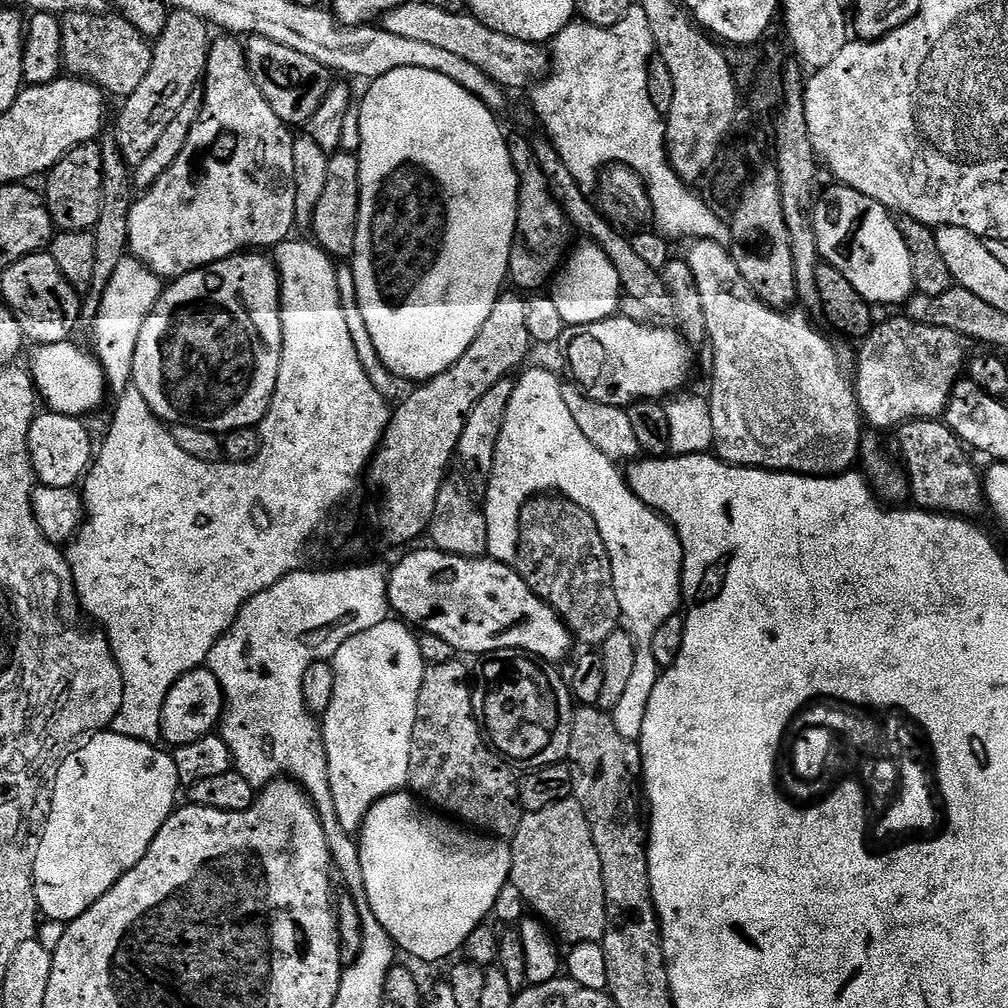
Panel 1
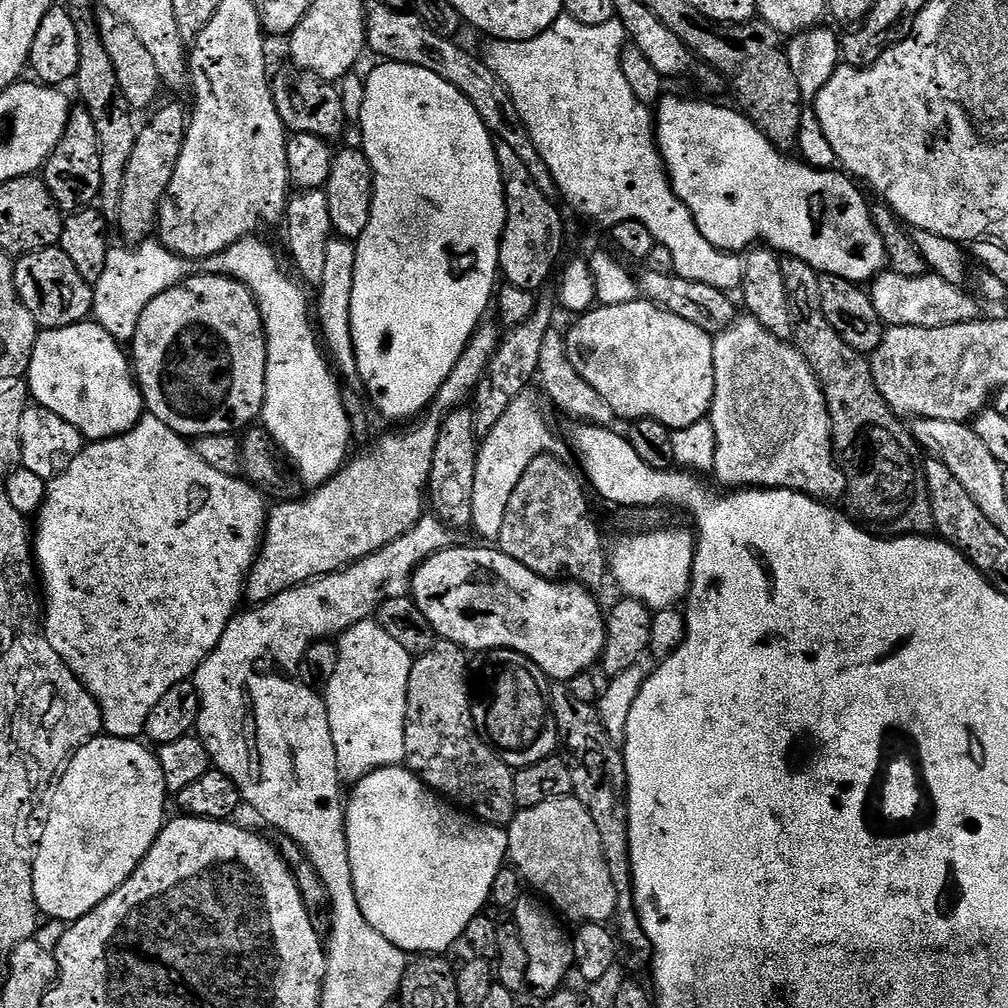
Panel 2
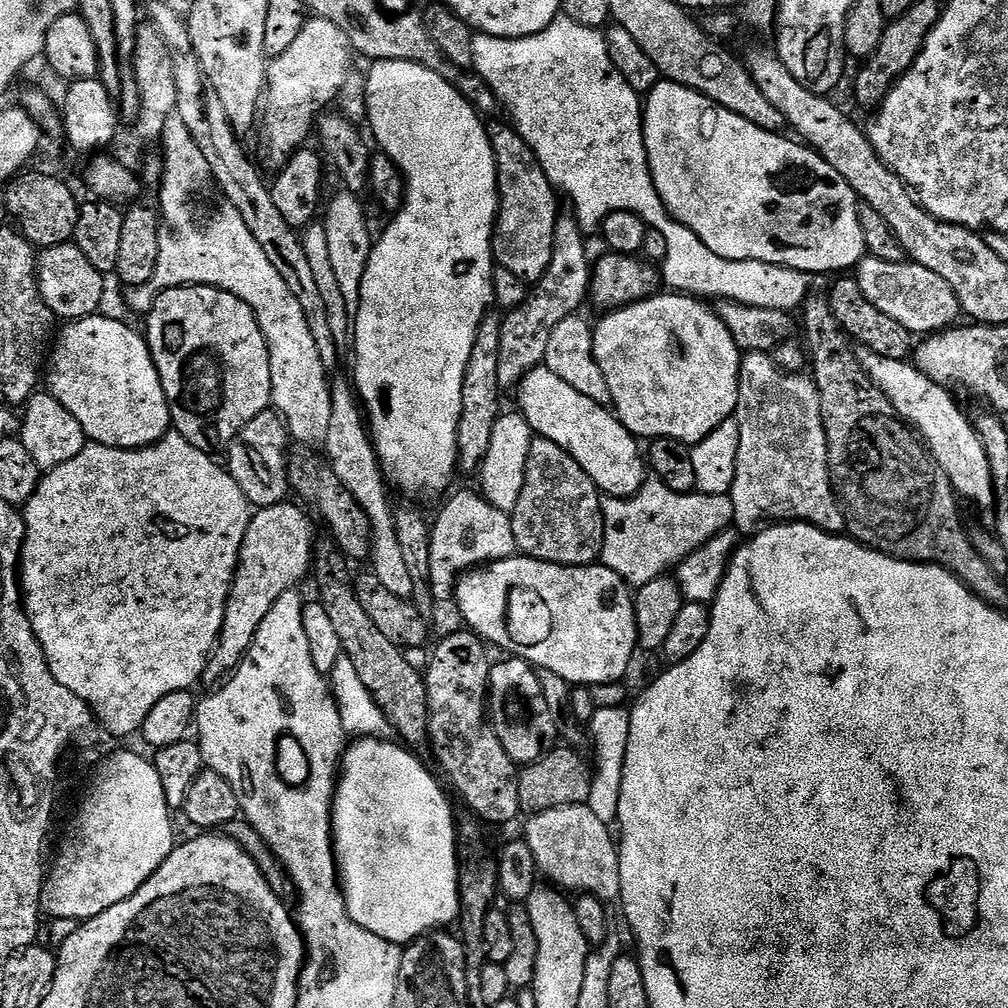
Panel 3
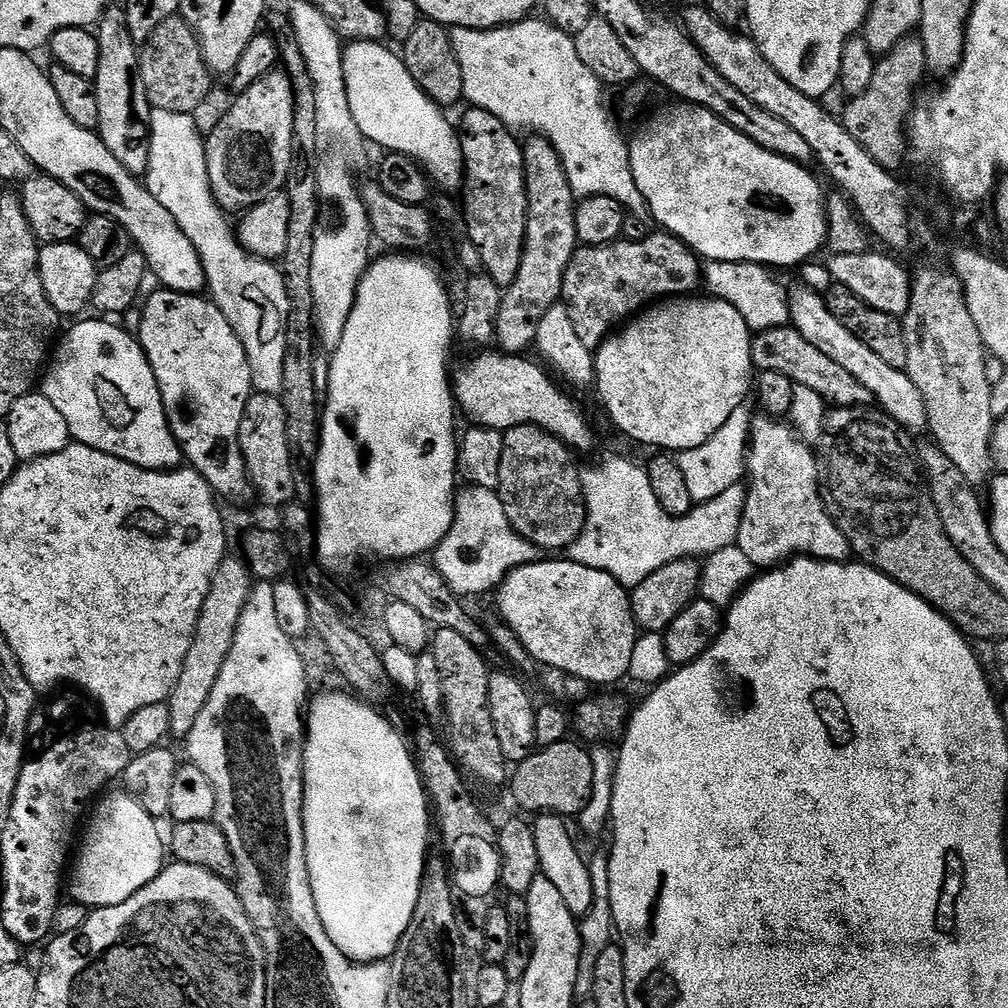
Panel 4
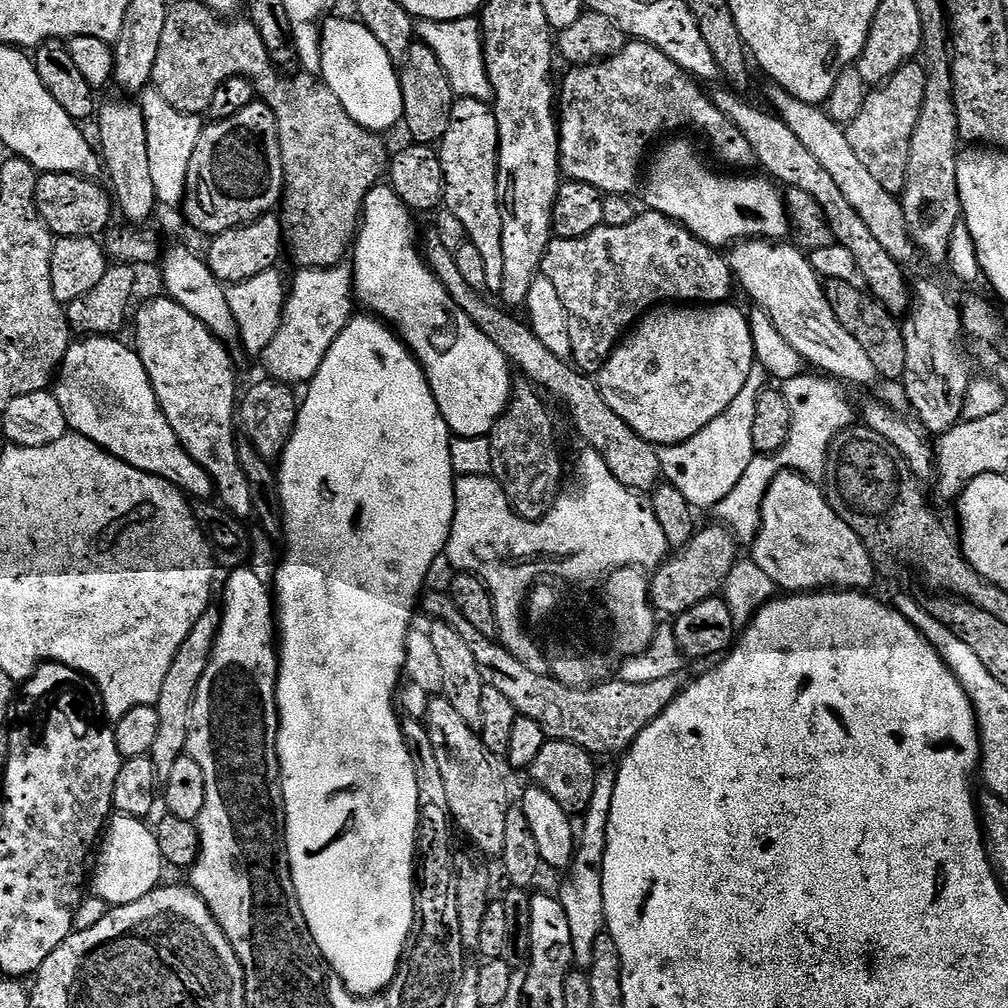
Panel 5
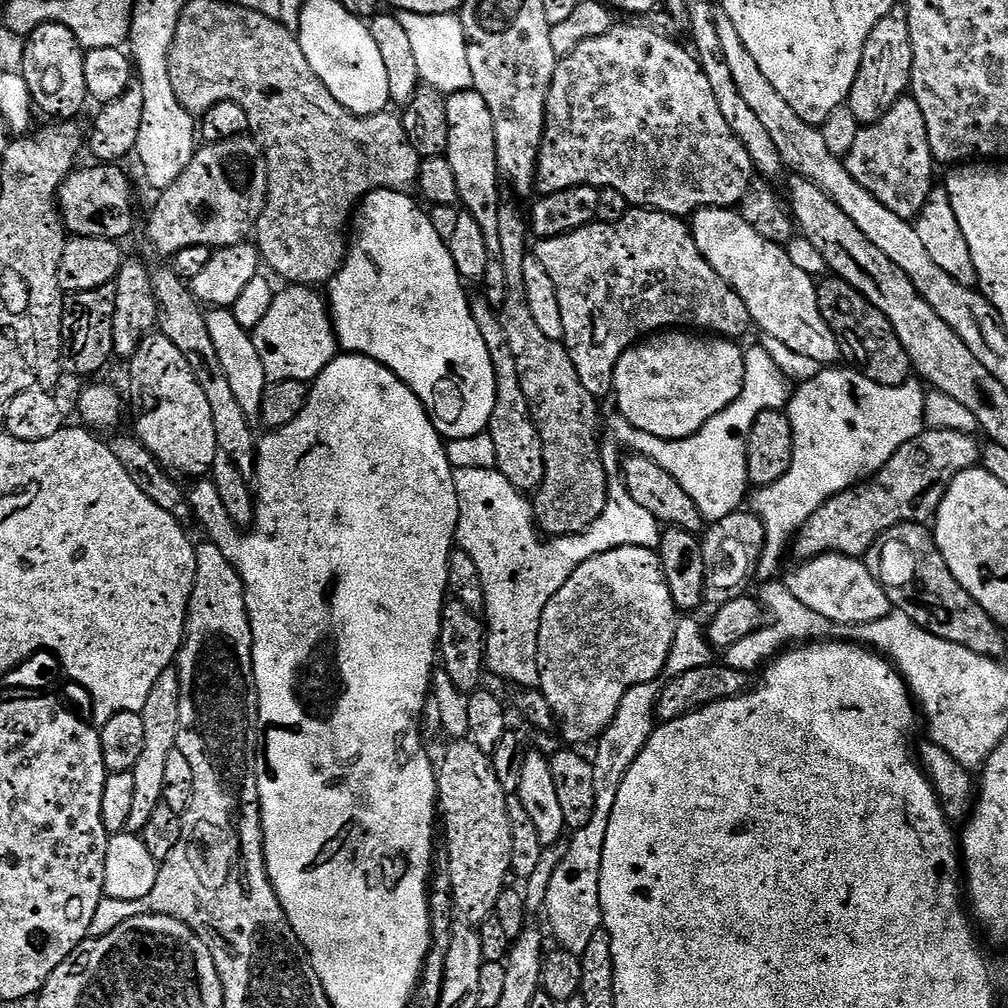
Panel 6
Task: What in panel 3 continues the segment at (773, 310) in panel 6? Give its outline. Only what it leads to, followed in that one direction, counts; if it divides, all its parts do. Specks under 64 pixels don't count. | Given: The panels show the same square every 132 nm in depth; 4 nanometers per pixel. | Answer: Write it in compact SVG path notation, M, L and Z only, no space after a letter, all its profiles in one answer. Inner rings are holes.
M881 359L866 375L878 389L885 401L894 409L893 413L903 420L917 434L925 446L933 464L952 484L959 497L973 500L980 508L988 508L996 500L992 468L984 443L977 435L975 425L958 411L951 396L939 384L926 378L917 370L915 363L904 360ZM993 488L993 489L992 489Z

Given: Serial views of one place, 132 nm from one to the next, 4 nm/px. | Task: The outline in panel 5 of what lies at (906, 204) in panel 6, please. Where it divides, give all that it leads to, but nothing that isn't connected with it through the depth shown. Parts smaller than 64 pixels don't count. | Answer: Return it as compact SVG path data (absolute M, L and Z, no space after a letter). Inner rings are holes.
M923 63L904 64L885 84L869 91L862 111L854 122L846 126L848 141L862 161L862 166L886 190L903 193L910 166L910 142L918 116L922 114L922 98L926 98L928 75Z

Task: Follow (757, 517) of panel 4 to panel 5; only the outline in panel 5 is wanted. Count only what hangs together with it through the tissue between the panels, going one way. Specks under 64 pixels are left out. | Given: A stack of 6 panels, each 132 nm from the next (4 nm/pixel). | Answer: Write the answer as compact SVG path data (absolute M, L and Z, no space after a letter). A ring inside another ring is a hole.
M780 472L770 484L770 490L766 490L762 522L756 540L750 545L750 559L766 570L777 589L788 594L832 589L868 590L878 575L862 538L838 518L825 489L798 472Z

